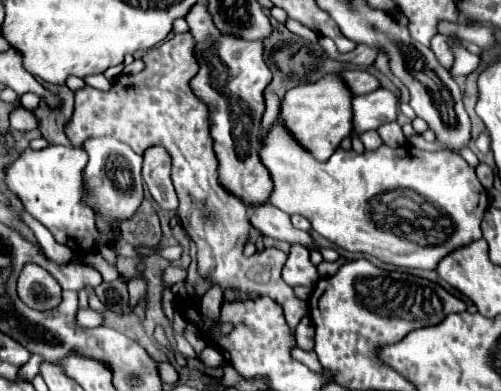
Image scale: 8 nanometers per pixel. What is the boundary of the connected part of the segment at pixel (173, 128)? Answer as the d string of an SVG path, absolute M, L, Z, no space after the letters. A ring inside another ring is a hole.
M189 33L173 35L165 43L149 49L143 55L143 71L135 75L121 75L117 81L113 81L109 91L101 91L95 87L85 85L83 89L75 91L75 111L71 117L71 123L67 125L65 133L71 139L75 147L81 147L81 143L87 137L93 135L109 135L123 143L127 143L137 155L143 155L143 151L151 145L161 145L169 151L173 159L173 185L179 197L179 209L177 215L187 231L187 235L197 245L197 259L199 259L199 271L205 277L211 277L221 289L235 287L247 293L267 295L285 313L285 319L291 329L297 327L301 317L307 313L307 303L293 297L293 289L281 279L287 254L277 248L265 248L262 252L249 257L243 257L243 245L247 239L247 233L251 229L249 223L249 211L247 207L233 195L225 193L221 185L217 183L217 159L213 153L213 141L209 137L209 109L205 103L201 103L189 89L191 77L197 73L197 61L193 57L193 39Z

